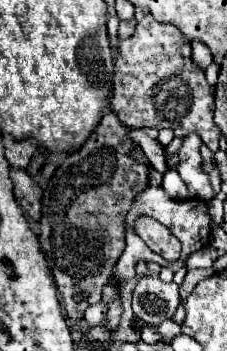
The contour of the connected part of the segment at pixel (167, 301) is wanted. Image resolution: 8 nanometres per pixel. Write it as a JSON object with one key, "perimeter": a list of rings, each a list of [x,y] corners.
{"perimeter":[[[142,276],[136,284],[132,310],[146,324],[158,326],[164,320],[170,320],[180,304],[178,284],[162,282],[158,276]]]}

